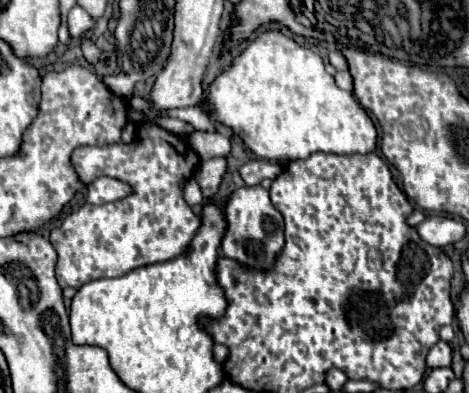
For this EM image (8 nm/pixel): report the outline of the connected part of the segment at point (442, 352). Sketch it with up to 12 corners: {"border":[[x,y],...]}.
{"border":[[440,340],[430,348],[428,368],[446,368],[452,360],[450,346]]}

